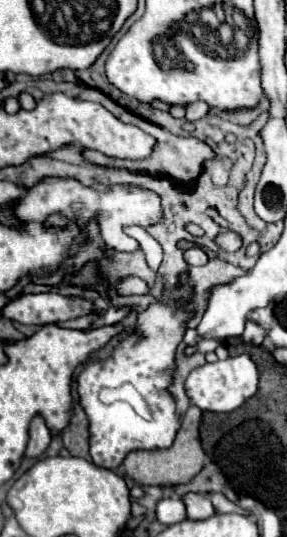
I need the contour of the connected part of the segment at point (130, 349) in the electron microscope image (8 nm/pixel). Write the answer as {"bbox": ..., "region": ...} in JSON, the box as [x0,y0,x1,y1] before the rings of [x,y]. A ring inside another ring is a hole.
{"bbox":[77,286,194,470],"region":[[[176,286],[169,292],[165,292],[157,304],[151,304],[147,310],[139,314],[137,320],[137,332],[125,338],[105,362],[89,362],[83,372],[77,378],[79,384],[79,396],[81,404],[89,416],[89,444],[91,444],[91,460],[95,466],[117,470],[123,458],[133,450],[155,450],[155,448],[169,448],[175,440],[177,428],[179,428],[179,416],[175,414],[173,398],[167,394],[167,386],[171,382],[171,368],[173,368],[173,356],[175,346],[181,342],[185,332],[186,321],[194,312],[185,312],[177,307],[174,302],[178,299],[188,301],[191,297],[190,287]],[[123,384],[133,384],[141,398],[147,402],[151,418],[145,420],[137,414],[137,410],[131,408],[131,404],[115,402],[115,404],[103,404],[99,400],[101,388],[119,388]]]}

